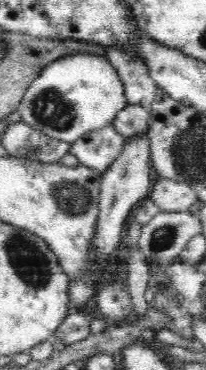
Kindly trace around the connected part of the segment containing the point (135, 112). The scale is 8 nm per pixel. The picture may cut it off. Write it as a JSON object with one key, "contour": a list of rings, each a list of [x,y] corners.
{"contour":[[[127,104],[126,109],[120,113],[113,125],[127,141],[148,137],[152,129],[150,107],[135,107]]]}

